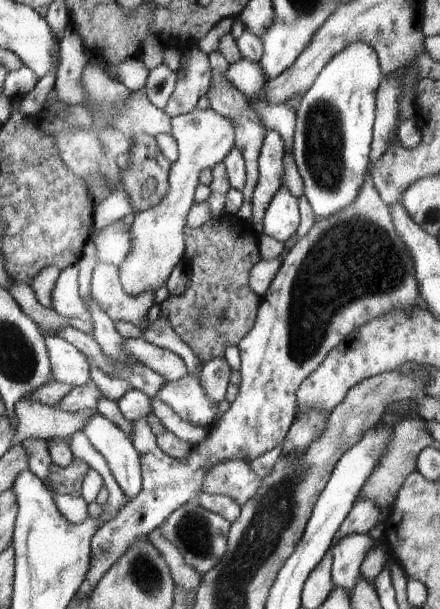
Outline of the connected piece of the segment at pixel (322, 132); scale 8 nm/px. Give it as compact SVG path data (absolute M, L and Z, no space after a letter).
M356 40L334 55L318 74L312 88L303 94L304 98L296 110L292 156L304 183L304 196L312 206L316 220L332 218L334 214L346 210L356 202L360 194L360 188L368 174L368 154L375 120L375 96L381 78L379 58L374 48L370 48L362 40Z

